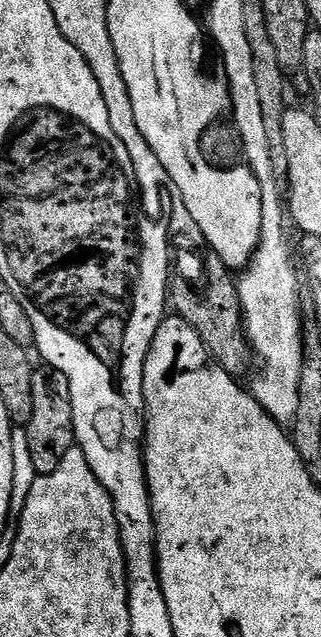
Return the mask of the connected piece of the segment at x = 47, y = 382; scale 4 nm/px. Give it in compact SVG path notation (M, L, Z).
M43 364L40 370L30 375L31 403L33 416L25 424L29 440L29 456L33 459L36 475L57 472L61 460L65 460L65 452L76 449L75 425L73 424L73 404L69 380L60 370Z

